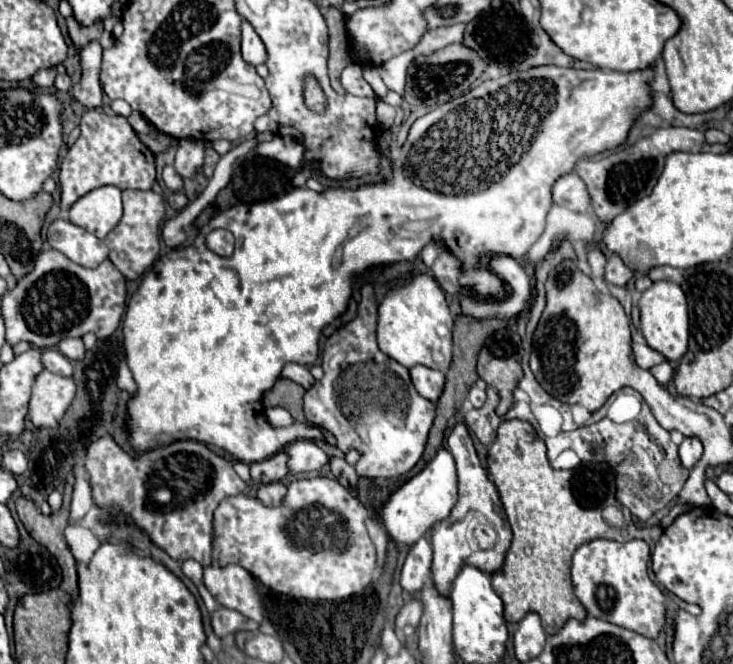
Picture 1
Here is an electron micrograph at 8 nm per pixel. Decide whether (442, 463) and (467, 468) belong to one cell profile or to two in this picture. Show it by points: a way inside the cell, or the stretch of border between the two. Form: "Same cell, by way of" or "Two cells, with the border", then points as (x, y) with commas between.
Two cells, with the border (429, 533), (432, 531), (433, 526), (436, 526), (440, 521), (446, 520), (450, 516), (458, 500), (457, 469), (453, 455), (448, 448)

